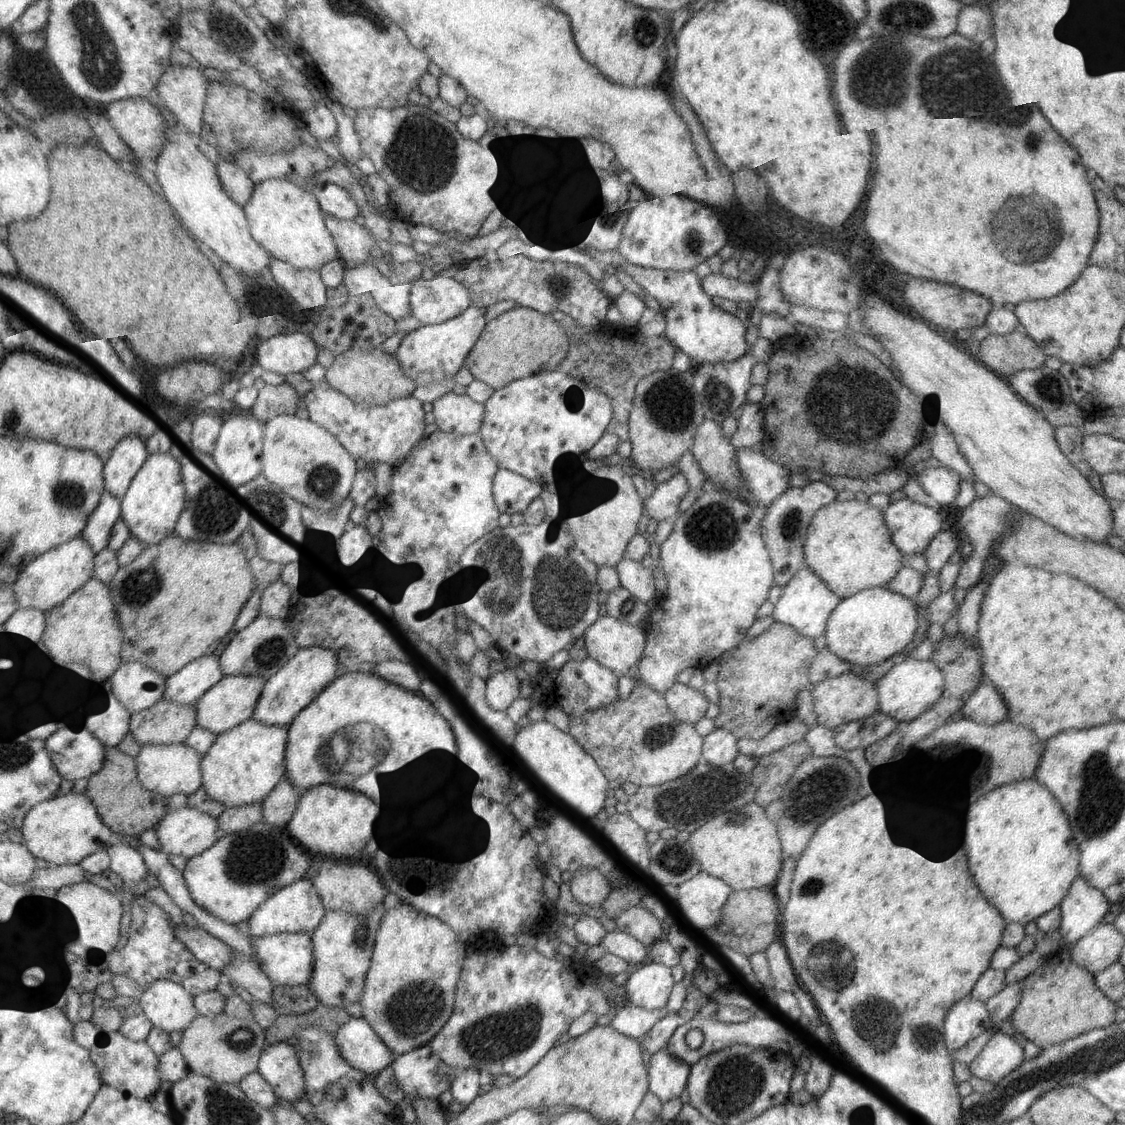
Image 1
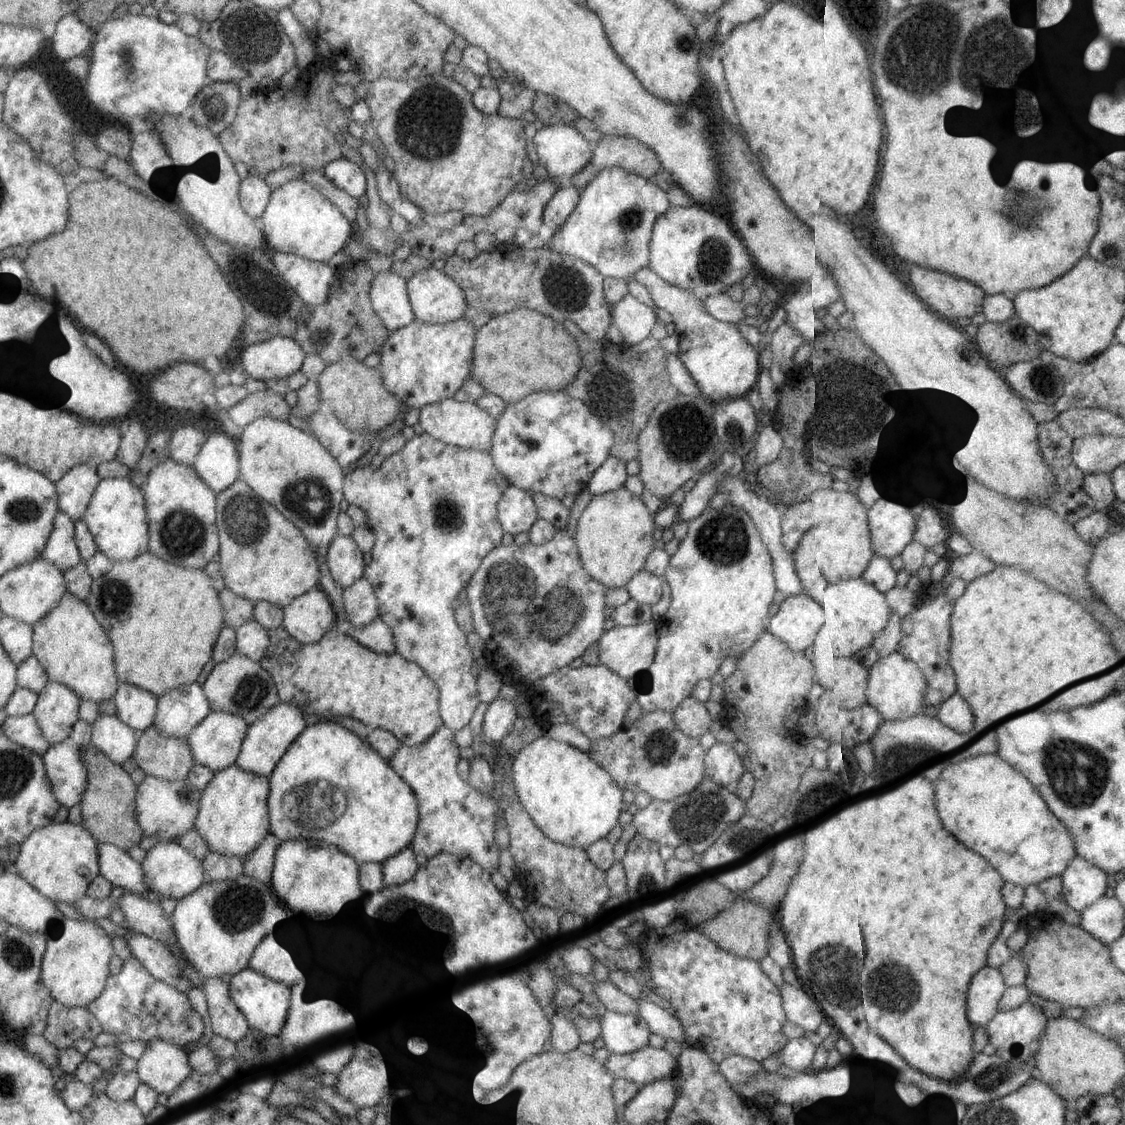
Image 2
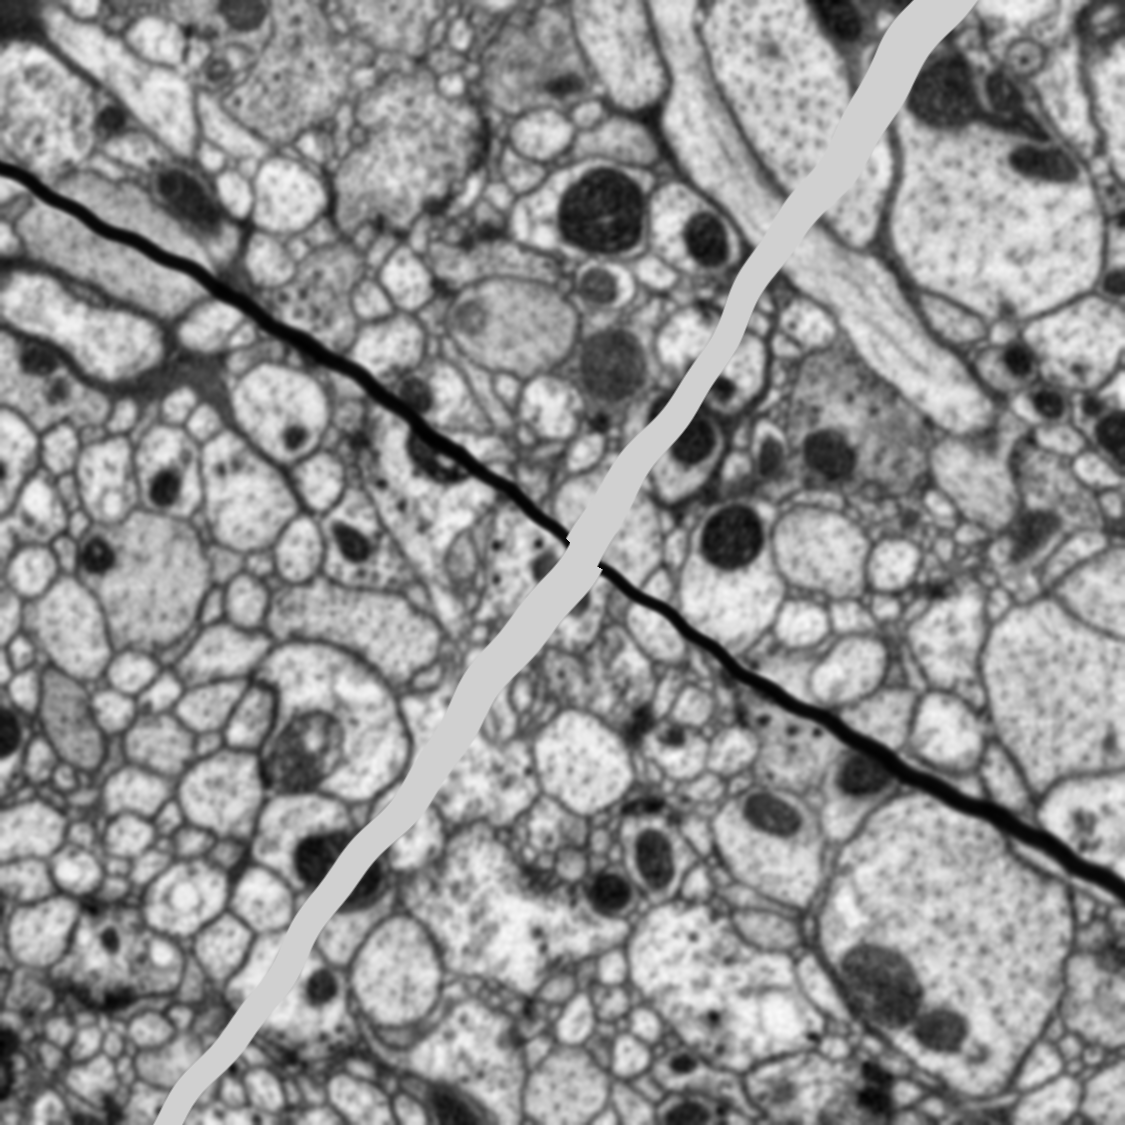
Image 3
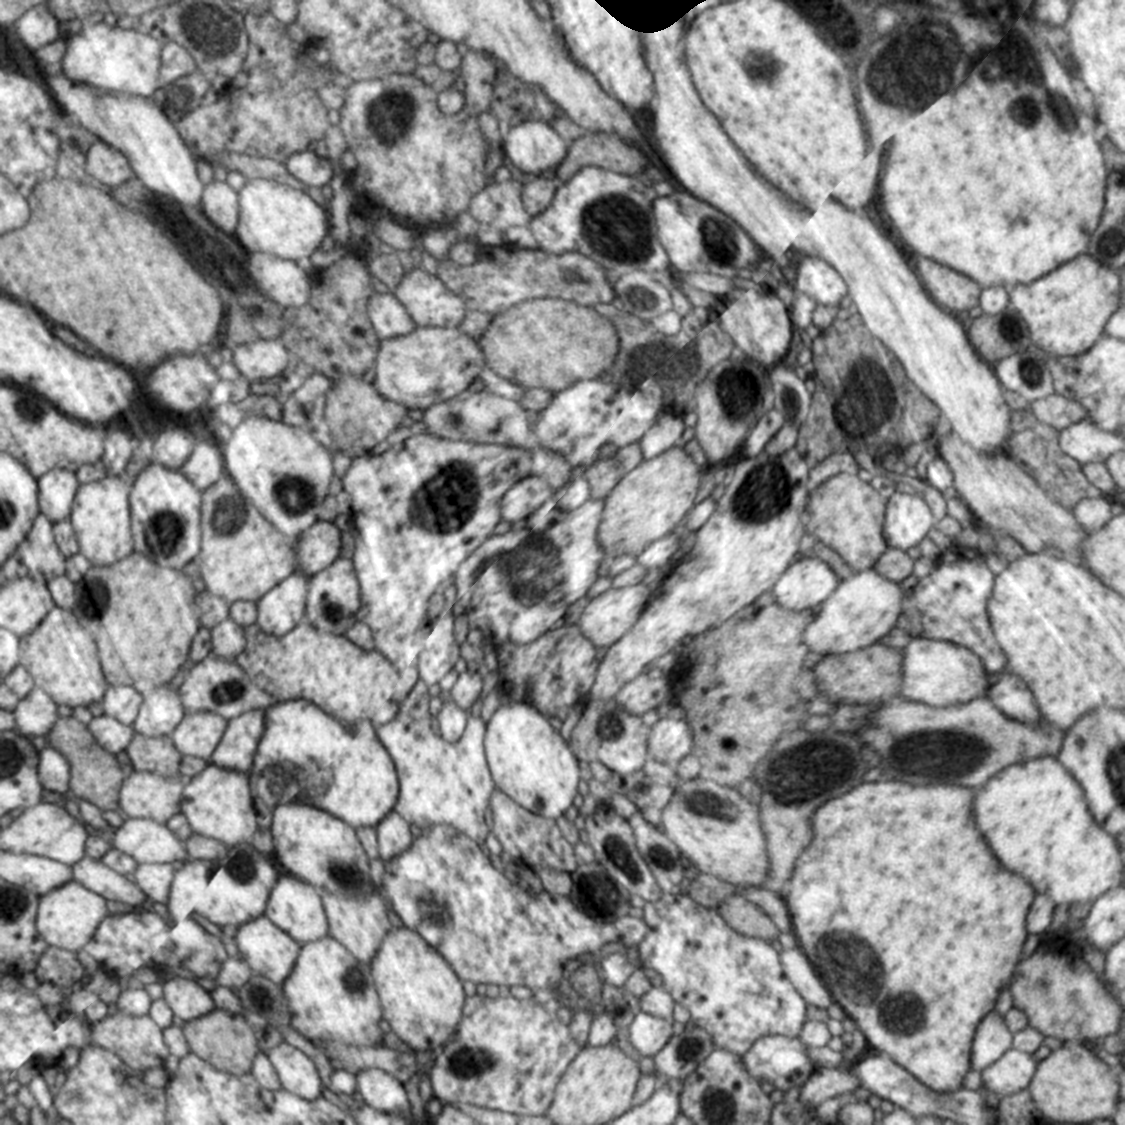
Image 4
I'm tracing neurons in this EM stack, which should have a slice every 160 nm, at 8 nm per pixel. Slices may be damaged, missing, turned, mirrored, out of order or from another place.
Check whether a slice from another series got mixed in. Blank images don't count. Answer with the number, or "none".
none

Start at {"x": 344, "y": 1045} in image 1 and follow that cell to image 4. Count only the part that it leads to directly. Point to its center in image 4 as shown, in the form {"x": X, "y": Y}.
{"x": 381, "y": 1091}

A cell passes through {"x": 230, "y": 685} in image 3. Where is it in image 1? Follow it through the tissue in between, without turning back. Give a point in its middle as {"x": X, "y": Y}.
{"x": 227, "y": 704}

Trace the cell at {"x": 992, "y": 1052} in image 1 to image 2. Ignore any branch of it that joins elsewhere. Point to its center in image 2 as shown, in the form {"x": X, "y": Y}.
{"x": 1013, "y": 1029}

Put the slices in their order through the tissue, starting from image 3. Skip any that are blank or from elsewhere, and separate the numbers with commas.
3, 4, 2, 1

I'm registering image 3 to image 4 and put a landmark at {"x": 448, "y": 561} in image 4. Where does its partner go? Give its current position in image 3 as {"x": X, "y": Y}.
{"x": 466, "y": 507}

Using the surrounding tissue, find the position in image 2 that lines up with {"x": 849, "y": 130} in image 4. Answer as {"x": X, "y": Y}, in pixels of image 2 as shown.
{"x": 869, "y": 116}

